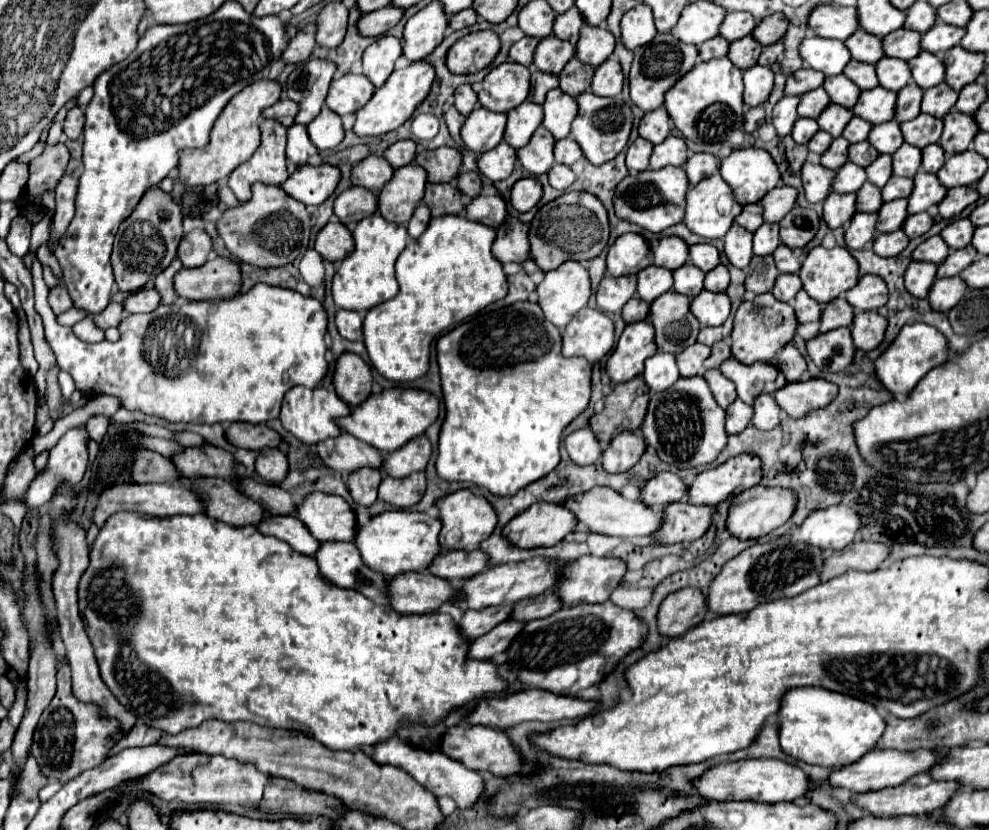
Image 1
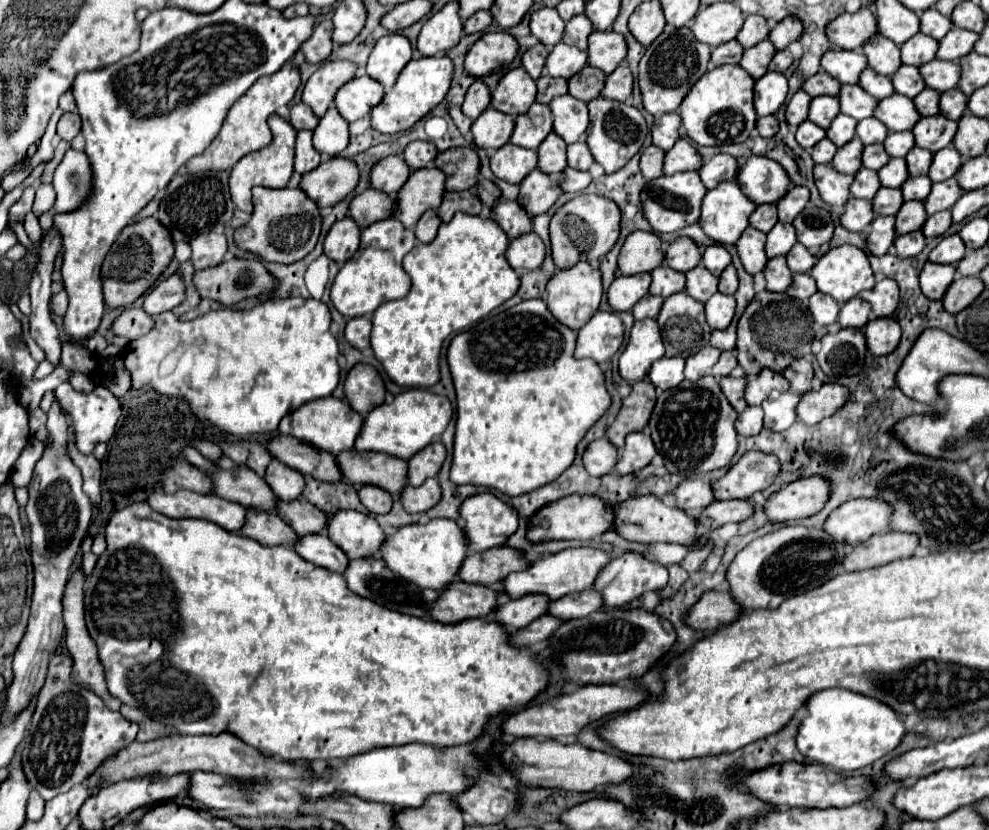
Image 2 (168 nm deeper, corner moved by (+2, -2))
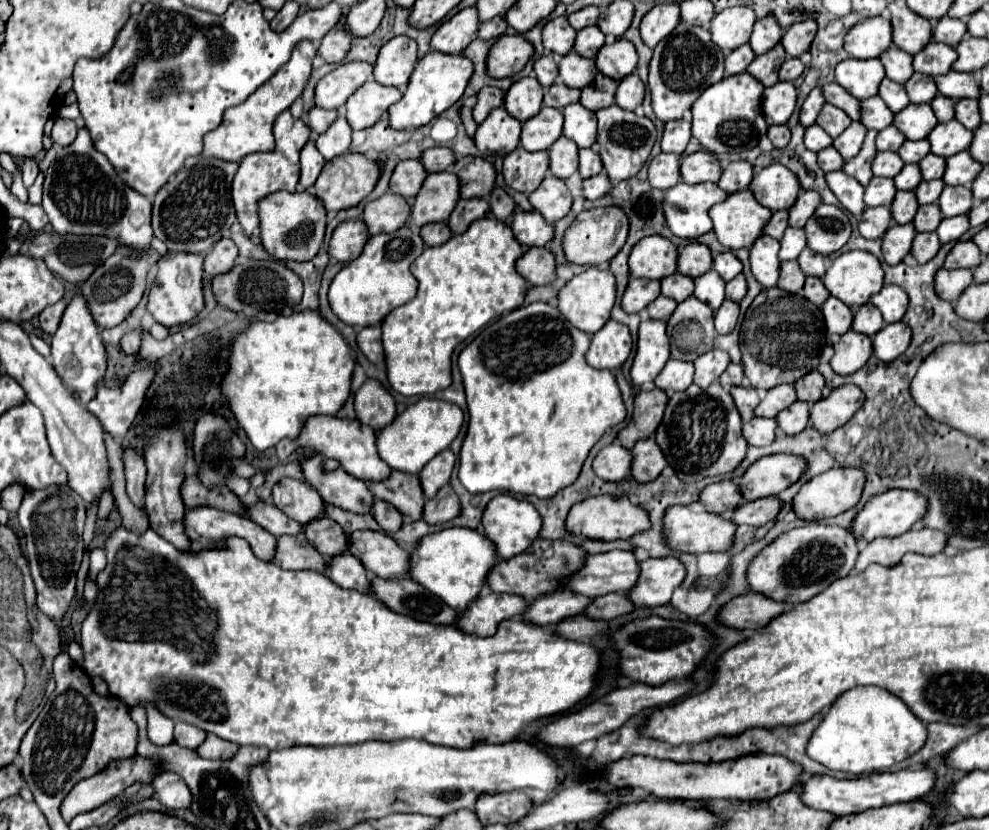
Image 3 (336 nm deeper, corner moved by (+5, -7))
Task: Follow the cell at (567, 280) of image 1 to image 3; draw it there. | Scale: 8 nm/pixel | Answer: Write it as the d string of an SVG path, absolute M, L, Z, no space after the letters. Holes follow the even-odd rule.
M587 267L587 271L575 275L565 287L557 293L557 309L559 313L577 329L593 335L605 321L609 319L611 307L615 303L615 277L611 271L599 271L595 267Z

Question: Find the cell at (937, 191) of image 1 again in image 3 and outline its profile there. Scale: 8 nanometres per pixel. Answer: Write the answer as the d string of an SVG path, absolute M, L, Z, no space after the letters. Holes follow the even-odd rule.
M957 185L957 187L945 187L939 201L937 201L943 217L955 217L955 215L963 215L973 207L973 195L971 189L965 185Z

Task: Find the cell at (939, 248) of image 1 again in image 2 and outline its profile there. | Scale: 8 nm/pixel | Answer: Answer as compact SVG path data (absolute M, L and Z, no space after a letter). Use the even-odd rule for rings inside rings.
M958 234L954 236L946 236L930 254L930 260L932 262L938 262L938 264L956 264L964 258L966 254L966 244L960 240Z

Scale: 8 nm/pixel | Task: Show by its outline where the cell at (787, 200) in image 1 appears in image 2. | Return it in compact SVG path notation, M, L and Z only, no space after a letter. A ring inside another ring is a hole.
M792 186L790 192L778 202L780 222L792 222L810 200L810 190L806 186Z

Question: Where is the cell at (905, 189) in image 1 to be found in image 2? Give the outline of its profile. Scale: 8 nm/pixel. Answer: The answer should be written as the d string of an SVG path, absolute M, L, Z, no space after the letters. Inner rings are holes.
M918 176L918 178L910 178L904 182L902 192L904 192L904 200L924 200L928 198L928 192L932 188L932 180L928 176Z

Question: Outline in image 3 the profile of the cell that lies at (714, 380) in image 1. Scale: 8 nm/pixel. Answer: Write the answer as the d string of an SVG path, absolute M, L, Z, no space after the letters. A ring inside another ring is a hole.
M735 385L731 387L731 397L735 401L735 407L741 415L743 421L749 421L753 417L753 409L759 401L759 395L753 387L743 387L743 385Z

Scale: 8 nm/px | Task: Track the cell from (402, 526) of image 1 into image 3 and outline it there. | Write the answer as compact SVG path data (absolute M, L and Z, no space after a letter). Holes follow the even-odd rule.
M449 527L437 533L423 535L415 549L409 553L409 577L419 585L425 585L433 595L441 597L449 607L461 611L483 587L485 575L495 565L497 553L493 543L467 527Z

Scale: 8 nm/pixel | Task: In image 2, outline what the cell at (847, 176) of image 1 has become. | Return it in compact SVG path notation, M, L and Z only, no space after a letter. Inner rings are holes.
M862 168L858 170L858 174L854 176L854 184L852 184L852 196L854 198L864 198L864 200L872 200L872 196L876 196L876 192L880 190L880 178L878 172Z

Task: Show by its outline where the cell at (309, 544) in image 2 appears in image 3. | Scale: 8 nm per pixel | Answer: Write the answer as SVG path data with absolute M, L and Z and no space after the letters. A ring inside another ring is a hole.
M339 553L335 557L329 557L325 575L333 583L341 585L343 589L355 589L359 593L369 593L367 571L361 565L361 561L357 561L357 557L353 557L351 553Z

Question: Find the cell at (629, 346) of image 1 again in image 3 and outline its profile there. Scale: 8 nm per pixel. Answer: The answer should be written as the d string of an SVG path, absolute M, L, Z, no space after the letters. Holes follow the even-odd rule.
M645 319L639 325L637 351L631 365L631 381L635 387L645 381L653 381L669 359L669 339L665 333L665 321Z

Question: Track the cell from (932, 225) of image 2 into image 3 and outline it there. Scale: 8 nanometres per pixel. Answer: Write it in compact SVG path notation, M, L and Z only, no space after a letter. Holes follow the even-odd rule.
M965 215L945 217L937 227L937 235L941 243L951 243L951 241L957 241L967 229L969 229L969 221Z

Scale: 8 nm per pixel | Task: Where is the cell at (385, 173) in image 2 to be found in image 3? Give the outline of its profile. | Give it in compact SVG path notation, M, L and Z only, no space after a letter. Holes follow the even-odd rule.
M415 159L399 161L393 175L391 175L389 187L397 195L401 195L405 199L413 199L425 177L427 177L427 171L423 169L421 161L415 161Z

